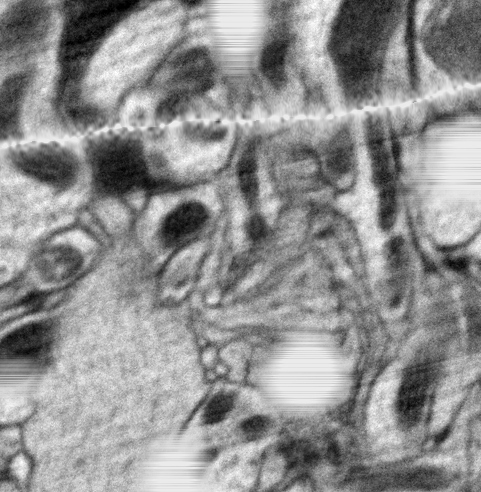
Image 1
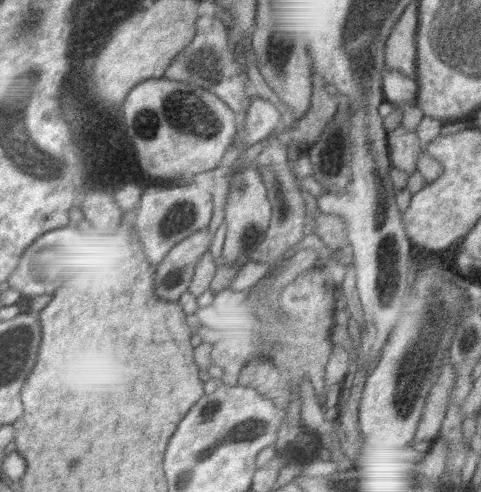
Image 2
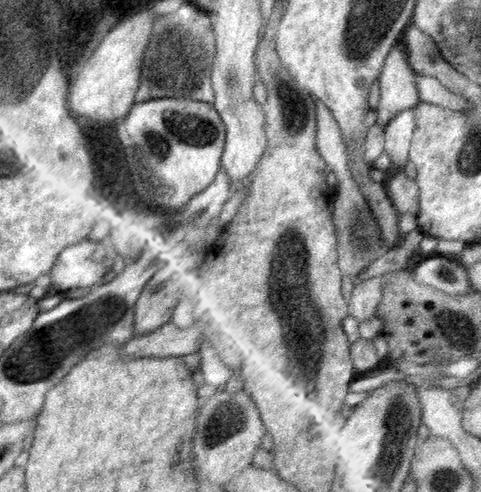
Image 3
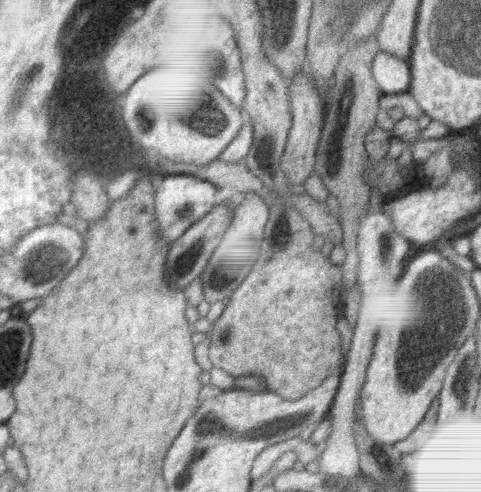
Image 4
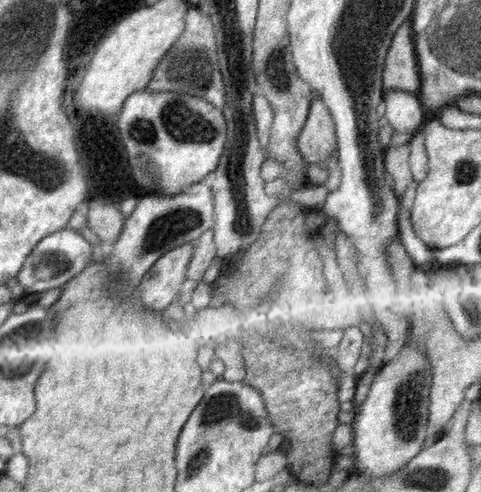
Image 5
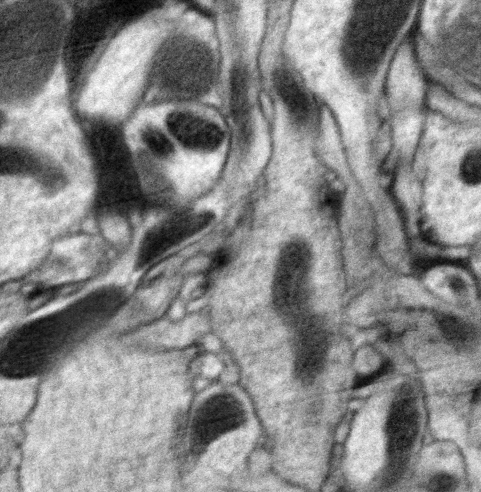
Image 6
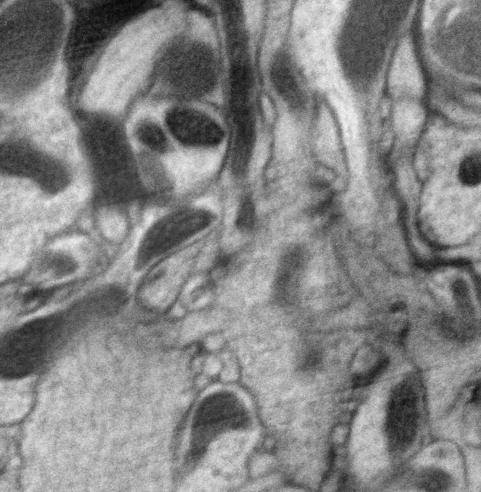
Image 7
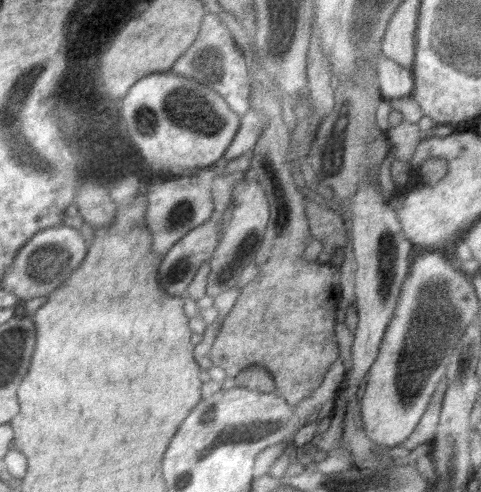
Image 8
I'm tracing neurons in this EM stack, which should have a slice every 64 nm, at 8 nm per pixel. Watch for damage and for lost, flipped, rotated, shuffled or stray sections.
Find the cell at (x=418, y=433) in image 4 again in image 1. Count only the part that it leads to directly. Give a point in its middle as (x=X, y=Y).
(x=459, y=370)

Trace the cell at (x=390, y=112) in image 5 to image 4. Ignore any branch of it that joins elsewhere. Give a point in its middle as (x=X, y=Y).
(x=393, y=75)

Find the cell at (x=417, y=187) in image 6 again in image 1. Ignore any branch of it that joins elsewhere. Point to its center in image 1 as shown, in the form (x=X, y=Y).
(x=411, y=150)

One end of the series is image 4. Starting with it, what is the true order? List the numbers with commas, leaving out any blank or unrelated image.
4, 8, 2, 1, 5, 7, 6, 3

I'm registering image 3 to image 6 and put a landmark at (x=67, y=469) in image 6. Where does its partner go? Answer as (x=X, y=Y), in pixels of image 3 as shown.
(x=72, y=474)

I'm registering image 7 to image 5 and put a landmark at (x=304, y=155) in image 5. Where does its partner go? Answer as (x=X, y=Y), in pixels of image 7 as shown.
(x=309, y=155)

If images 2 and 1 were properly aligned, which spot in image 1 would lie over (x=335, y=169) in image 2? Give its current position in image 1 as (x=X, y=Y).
(x=342, y=168)

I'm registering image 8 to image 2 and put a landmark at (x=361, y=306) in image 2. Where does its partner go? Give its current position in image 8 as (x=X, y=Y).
(x=361, y=306)

